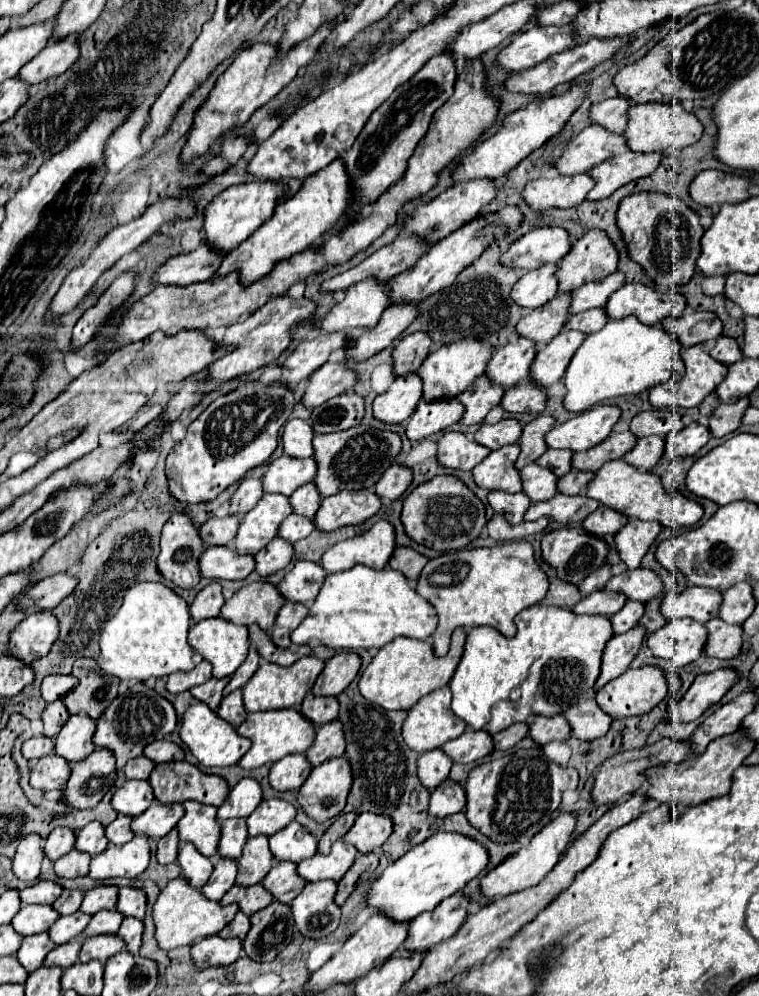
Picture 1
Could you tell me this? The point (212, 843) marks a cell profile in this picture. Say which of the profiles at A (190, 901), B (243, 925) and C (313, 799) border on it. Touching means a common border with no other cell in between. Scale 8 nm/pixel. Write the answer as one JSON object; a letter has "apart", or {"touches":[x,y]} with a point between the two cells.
{"A":"apart","B":"apart","C":"apart"}

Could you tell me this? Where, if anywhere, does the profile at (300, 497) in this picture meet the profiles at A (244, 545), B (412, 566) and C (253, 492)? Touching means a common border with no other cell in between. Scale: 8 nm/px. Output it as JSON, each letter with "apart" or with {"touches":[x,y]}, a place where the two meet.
{"A":{"touches":[291,504]},"B":"apart","C":"apart"}

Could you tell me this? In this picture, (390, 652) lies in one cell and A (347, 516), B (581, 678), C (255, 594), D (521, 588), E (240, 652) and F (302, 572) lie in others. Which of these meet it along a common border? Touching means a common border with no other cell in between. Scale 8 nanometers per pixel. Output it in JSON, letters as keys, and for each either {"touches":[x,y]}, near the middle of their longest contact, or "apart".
{"A":"apart","B":{"touches":[459,656]},"C":"apart","D":{"touches":[450,642]},"E":"apart","F":"apart"}

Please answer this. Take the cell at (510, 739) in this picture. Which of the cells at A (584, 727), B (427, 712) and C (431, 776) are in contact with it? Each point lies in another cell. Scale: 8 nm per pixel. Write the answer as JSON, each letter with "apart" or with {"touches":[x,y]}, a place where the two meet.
{"A":"apart","B":"apart","C":"apart"}

